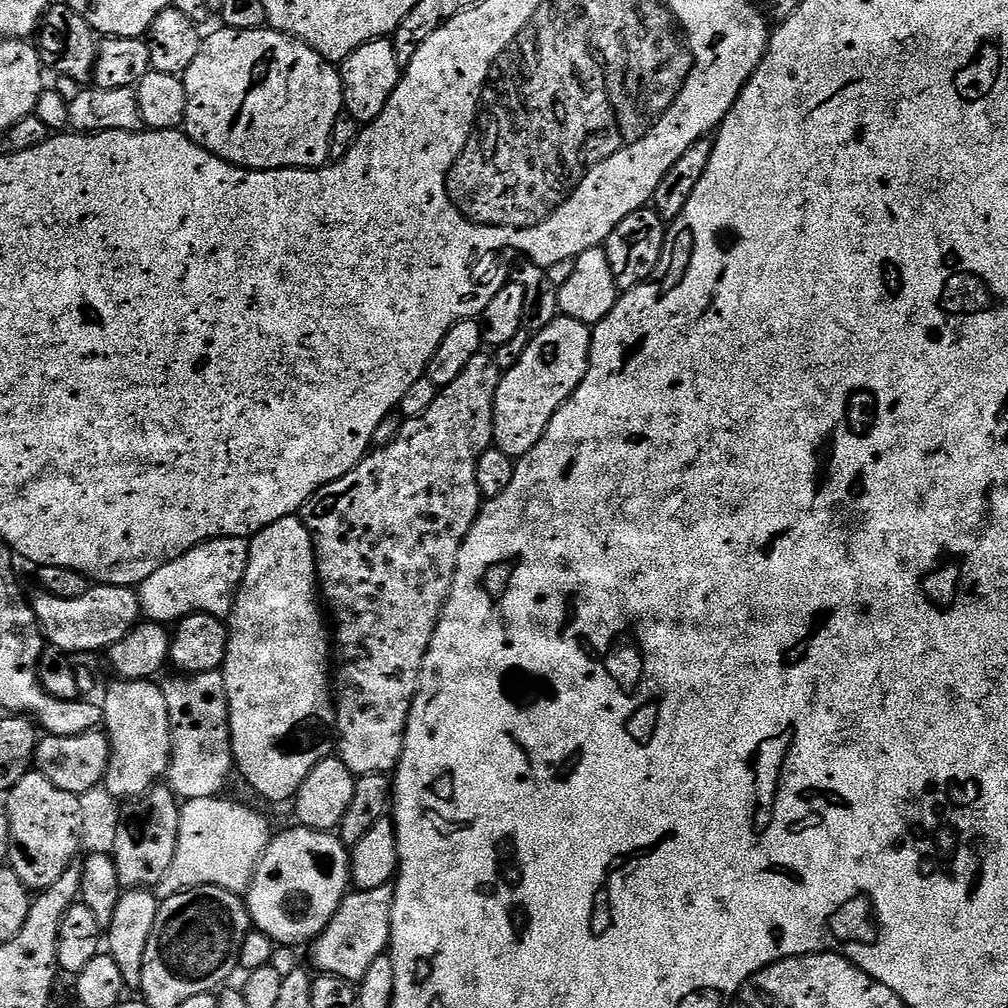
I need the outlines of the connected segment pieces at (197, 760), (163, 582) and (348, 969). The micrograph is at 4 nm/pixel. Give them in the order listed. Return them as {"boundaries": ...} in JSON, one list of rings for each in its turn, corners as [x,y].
{"boundaries":[[[[217,670],[175,675],[162,684],[166,694],[166,710],[170,710],[172,735],[172,760],[168,763],[167,787],[181,801],[220,796],[228,784],[228,775],[234,772],[224,673]]],[[[222,536],[219,540],[205,540],[203,544],[195,544],[190,551],[174,558],[166,566],[154,570],[150,578],[138,585],[140,594],[140,611],[153,624],[165,626],[175,625],[185,616],[194,616],[201,612],[207,616],[227,618],[232,615],[232,607],[236,601],[236,591],[240,588],[242,578],[248,565],[249,541],[243,536]]],[[[392,884],[378,886],[376,890],[349,891],[344,901],[340,903],[339,910],[330,918],[330,922],[321,930],[320,935],[311,941],[312,960],[316,963],[315,971],[326,976],[341,976],[344,980],[359,982],[370,970],[374,958],[385,955],[389,951],[392,939],[392,907],[394,906],[395,887]]]]}

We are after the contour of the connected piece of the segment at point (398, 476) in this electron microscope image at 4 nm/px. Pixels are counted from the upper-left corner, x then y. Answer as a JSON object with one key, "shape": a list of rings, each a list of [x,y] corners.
{"shape":[[[481,354],[481,355],[479,355],[479,356],[475,356],[475,357],[474,357],[474,358],[470,358],[470,362],[469,362],[469,363],[468,363],[468,364],[467,364],[467,366],[466,366],[466,370],[462,370],[462,374],[458,374],[458,378],[454,378],[454,382],[450,382],[450,383],[449,383],[449,384],[448,384],[448,385],[446,385],[446,387],[444,387],[444,388],[442,388],[442,389],[439,389],[439,391],[437,391],[437,393],[436,393],[436,397],[435,397],[435,398],[434,398],[434,406],[430,406],[430,410],[426,410],[426,414],[422,414],[422,415],[421,415],[421,416],[417,416],[417,417],[415,417],[415,418],[408,418],[408,419],[405,419],[405,420],[404,420],[404,421],[403,421],[403,423],[404,423],[404,425],[402,425],[402,426],[401,426],[401,428],[400,428],[400,433],[398,433],[398,434],[397,434],[397,436],[396,436],[396,437],[394,437],[394,438],[393,438],[393,440],[392,440],[392,441],[390,441],[390,442],[389,442],[389,444],[388,444],[388,445],[386,445],[386,446],[385,446],[385,448],[380,448],[380,449],[378,449],[378,448],[379,448],[379,447],[377,447],[377,448],[376,448],[376,449],[375,449],[375,450],[372,450],[372,451],[369,451],[369,453],[368,453],[368,455],[367,455],[367,456],[365,456],[365,457],[364,457],[364,459],[363,459],[363,460],[361,460],[361,462],[360,462],[360,464],[359,464],[359,465],[358,465],[358,466],[357,466],[357,467],[356,467],[356,468],[355,468],[355,469],[354,469],[354,470],[350,470],[350,474],[346,474],[346,475],[345,475],[345,476],[343,476],[343,477],[342,477],[342,478],[338,478],[338,479],[337,479],[337,480],[335,480],[335,481],[334,481],[334,482],[330,482],[330,483],[329,483],[329,484],[327,484],[327,485],[326,485],[326,486],[322,486],[322,490],[318,490],[318,491],[317,491],[317,492],[315,492],[315,494],[314,494],[314,495],[313,495],[313,496],[311,496],[311,498],[309,498],[309,499],[308,499],[308,500],[307,500],[307,501],[306,501],[306,502],[305,502],[305,504],[304,504],[304,506],[303,506],[303,509],[302,509],[302,519],[303,519],[303,522],[304,522],[304,524],[305,524],[305,525],[306,525],[306,526],[307,526],[307,528],[308,528],[308,532],[309,532],[309,534],[311,534],[311,536],[312,536],[312,545],[313,545],[313,546],[314,546],[314,550],[315,550],[315,551],[316,551],[316,578],[317,578],[317,581],[318,581],[318,588],[319,588],[319,591],[320,591],[320,592],[321,592],[321,593],[322,593],[322,596],[323,596],[323,599],[324,599],[324,600],[325,600],[325,601],[326,601],[326,608],[327,608],[327,611],[328,611],[328,612],[329,612],[329,613],[330,613],[330,616],[331,616],[331,612],[330,612],[330,611],[332,611],[332,616],[333,616],[333,618],[334,618],[334,619],[336,619],[336,628],[335,628],[335,624],[334,624],[334,648],[335,648],[335,651],[336,651],[336,648],[337,648],[337,650],[338,650],[338,651],[340,651],[340,653],[338,653],[338,654],[337,654],[337,656],[336,656],[336,653],[335,653],[335,656],[334,656],[334,703],[335,703],[335,706],[336,706],[336,743],[335,743],[335,747],[336,747],[336,748],[337,748],[337,749],[338,749],[338,758],[339,758],[339,759],[340,759],[340,760],[341,760],[341,761],[342,761],[342,762],[343,762],[343,763],[344,763],[344,765],[345,765],[345,766],[347,766],[347,768],[349,768],[349,769],[350,769],[350,771],[351,771],[351,772],[352,772],[352,774],[353,774],[353,776],[355,776],[355,777],[357,777],[357,778],[359,778],[359,777],[361,777],[361,776],[365,776],[365,775],[366,775],[366,774],[378,774],[378,773],[379,773],[379,772],[382,772],[382,773],[385,773],[385,774],[388,774],[388,773],[391,773],[391,772],[392,772],[392,771],[393,771],[393,769],[395,769],[395,766],[396,766],[396,763],[398,763],[398,761],[399,761],[399,760],[400,760],[400,755],[401,755],[401,754],[402,754],[402,750],[403,750],[403,749],[404,749],[404,731],[405,731],[405,730],[406,730],[406,726],[407,726],[407,725],[408,725],[408,715],[409,715],[409,714],[410,714],[410,710],[411,710],[411,709],[412,709],[412,700],[413,700],[413,698],[415,698],[415,697],[416,697],[416,692],[417,692],[417,691],[418,691],[418,690],[419,690],[419,689],[420,689],[420,671],[421,671],[421,670],[422,670],[422,662],[423,662],[423,661],[424,661],[424,659],[425,659],[425,658],[426,658],[426,650],[427,650],[427,649],[428,649],[428,647],[429,647],[429,646],[430,646],[430,638],[434,638],[434,630],[435,630],[435,629],[436,629],[436,627],[437,627],[437,626],[438,626],[438,622],[439,622],[439,621],[440,621],[440,615],[441,615],[441,614],[442,614],[442,610],[443,610],[443,609],[444,609],[444,604],[445,604],[445,602],[447,602],[447,600],[448,600],[448,595],[449,595],[449,594],[450,594],[450,590],[451,590],[451,589],[452,589],[452,579],[453,579],[453,578],[454,578],[454,574],[455,574],[455,573],[456,573],[456,559],[457,559],[457,558],[458,558],[458,550],[462,550],[462,542],[463,542],[463,541],[464,541],[464,539],[465,539],[465,538],[466,538],[466,534],[470,534],[470,530],[471,530],[471,529],[472,529],[472,527],[473,527],[473,526],[474,526],[474,522],[475,522],[475,521],[476,521],[476,516],[477,516],[477,515],[478,515],[478,514],[479,514],[479,513],[480,513],[480,509],[481,509],[481,507],[482,507],[482,497],[481,497],[481,494],[480,494],[480,491],[479,491],[479,490],[478,490],[478,458],[482,458],[482,454],[483,454],[483,453],[484,453],[484,451],[486,451],[486,450],[487,450],[487,449],[488,449],[488,448],[491,448],[491,447],[493,447],[493,444],[494,444],[494,441],[493,441],[493,439],[492,439],[492,427],[493,427],[493,426],[494,426],[494,402],[495,402],[495,401],[496,401],[496,395],[497,395],[497,394],[498,394],[498,386],[499,386],[499,385],[500,385],[500,377],[501,377],[501,375],[502,375],[502,369],[500,369],[500,367],[499,367],[499,366],[498,366],[498,365],[496,365],[496,358],[495,358],[495,355],[492,355],[492,354],[488,354],[488,356],[487,356],[487,354]]]}

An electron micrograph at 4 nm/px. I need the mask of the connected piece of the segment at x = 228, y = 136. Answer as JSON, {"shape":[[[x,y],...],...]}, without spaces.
{"shape":[[[223,26],[217,27],[217,32],[212,32],[200,41],[198,58],[190,62],[190,66],[182,74],[184,89],[186,90],[186,118],[182,129],[185,136],[198,146],[202,146],[210,154],[220,156],[240,168],[258,168],[261,172],[271,168],[322,168],[329,163],[328,151],[332,145],[332,131],[334,122],[344,112],[344,91],[340,81],[337,65],[331,60],[323,60],[309,44],[303,44],[295,36],[285,36],[271,27],[265,26],[254,30],[234,30]]]}

